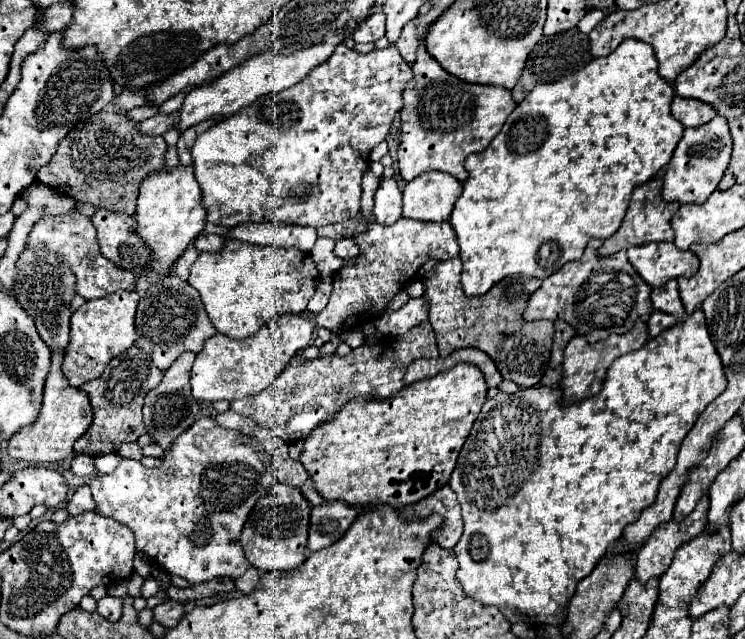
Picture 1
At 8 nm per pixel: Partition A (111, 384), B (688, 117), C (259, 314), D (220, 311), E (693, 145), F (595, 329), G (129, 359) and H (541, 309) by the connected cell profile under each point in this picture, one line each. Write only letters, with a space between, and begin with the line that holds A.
A G
B
C D
E
F H

